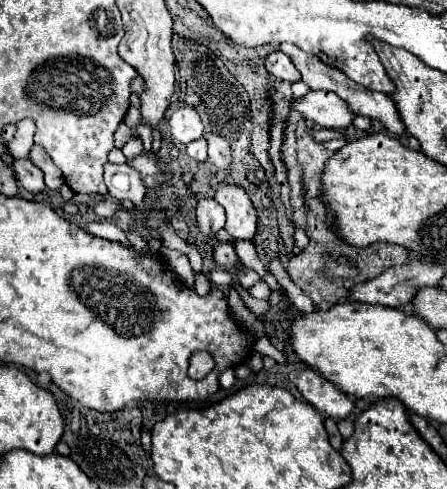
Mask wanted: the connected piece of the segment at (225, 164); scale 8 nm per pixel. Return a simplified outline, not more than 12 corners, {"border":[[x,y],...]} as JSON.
{"border":[[207,133],[209,161],[219,169],[231,167],[229,143]]}

